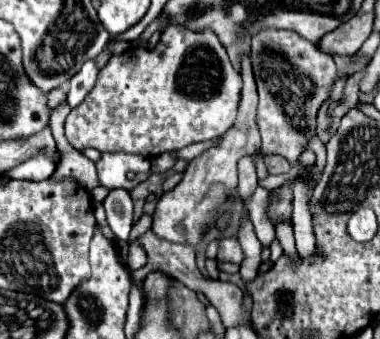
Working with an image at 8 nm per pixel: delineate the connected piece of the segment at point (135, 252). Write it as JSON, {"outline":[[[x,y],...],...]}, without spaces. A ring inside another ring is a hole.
{"outline":[[[138,242],[130,244],[130,252],[128,252],[128,264],[132,270],[140,270],[144,264],[146,264],[146,256],[144,256],[144,250],[140,248]]]}

